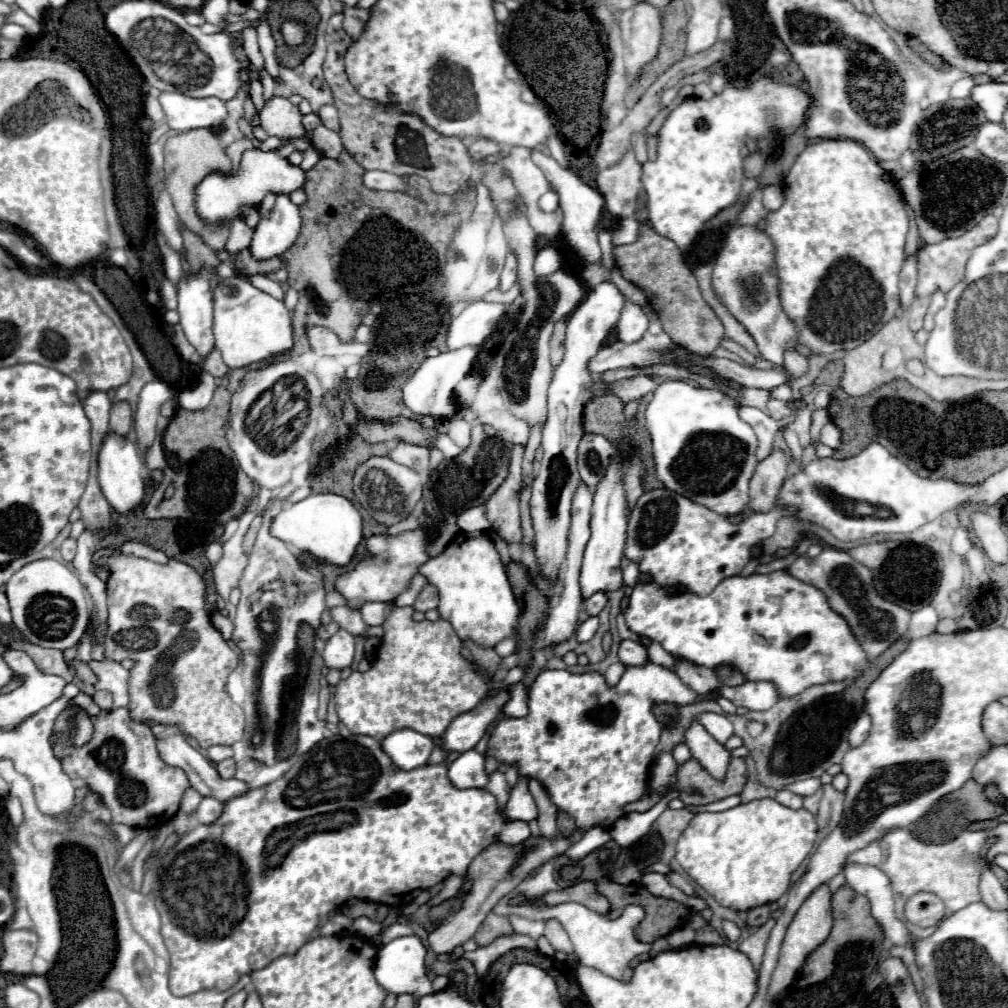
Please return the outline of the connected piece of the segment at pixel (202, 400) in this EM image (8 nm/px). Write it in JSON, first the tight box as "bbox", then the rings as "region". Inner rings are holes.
{"bbox":[178,372,216,410],"region":[[[208,372],[200,374],[200,384],[196,388],[182,390],[178,396],[178,406],[186,410],[202,410],[210,404],[216,390],[216,380]]]}

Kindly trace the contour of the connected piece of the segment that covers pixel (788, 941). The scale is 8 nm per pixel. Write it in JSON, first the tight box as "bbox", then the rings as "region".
{"bbox":[768,884,832,1000],"region":[[[822,884],[820,888],[816,888],[816,892],[812,892],[812,896],[808,896],[808,900],[804,900],[804,904],[794,914],[794,920],[790,922],[786,936],[784,936],[784,942],[782,942],[778,966],[772,974],[772,982],[768,988],[768,1000],[774,1000],[776,992],[782,992],[784,988],[788,988],[788,984],[792,984],[800,964],[804,964],[804,960],[808,958],[812,948],[818,948],[826,940],[826,936],[832,928],[832,904],[830,904],[830,900],[832,900],[832,892],[830,892],[828,884]]]}

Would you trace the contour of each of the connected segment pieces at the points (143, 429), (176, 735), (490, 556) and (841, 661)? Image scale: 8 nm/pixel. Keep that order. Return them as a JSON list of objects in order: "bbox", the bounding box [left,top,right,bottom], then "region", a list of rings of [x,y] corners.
[{"bbox":[134,380,176,450],"region":[[[164,380],[148,382],[138,398],[138,408],[134,416],[134,428],[138,436],[138,448],[146,450],[156,438],[156,420],[160,416],[160,408],[164,402],[176,396],[174,388]]]},{"bbox":[144,720,250,802],"region":[[[146,720],[144,724],[152,730],[152,734],[154,734],[154,738],[156,738],[156,746],[158,746],[160,758],[162,758],[166,764],[170,764],[170,766],[182,768],[182,770],[186,772],[188,780],[190,780],[190,786],[192,786],[194,790],[198,790],[202,796],[212,796],[212,798],[216,798],[216,800],[220,800],[220,802],[228,802],[228,800],[232,800],[232,798],[236,798],[236,796],[242,796],[242,794],[246,794],[246,792],[250,790],[250,786],[248,786],[246,782],[242,782],[242,780],[236,780],[236,778],[222,780],[222,778],[218,776],[216,768],[210,764],[210,760],[208,760],[206,756],[202,756],[202,752],[198,752],[198,750],[186,740],[186,736],[180,732],[178,726],[160,724],[160,722],[154,722],[154,720]]]},{"bbox":[420,532,520,648],"region":[[[486,532],[458,534],[442,554],[430,558],[420,568],[420,574],[438,588],[438,612],[452,624],[462,642],[472,640],[482,648],[494,648],[500,640],[516,636],[520,606],[510,588],[500,554]]]},{"bbox":[624,570,868,698],"region":[[[784,570],[732,576],[722,580],[706,596],[696,596],[692,592],[672,596],[656,582],[638,582],[630,594],[628,608],[624,610],[624,620],[632,632],[658,642],[674,658],[706,668],[734,666],[746,676],[746,680],[772,682],[780,698],[798,696],[802,690],[816,684],[850,682],[868,664],[868,660],[864,660],[864,650],[852,640],[848,624],[828,608],[828,600],[820,596],[820,590],[788,576]]]}]

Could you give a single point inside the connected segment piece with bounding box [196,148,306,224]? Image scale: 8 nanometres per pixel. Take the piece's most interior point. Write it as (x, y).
(219, 197)

